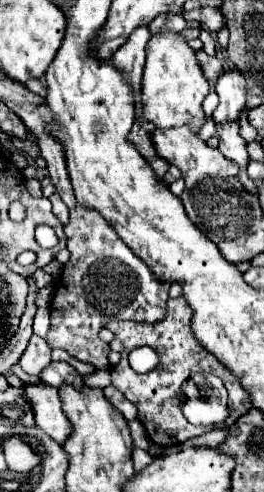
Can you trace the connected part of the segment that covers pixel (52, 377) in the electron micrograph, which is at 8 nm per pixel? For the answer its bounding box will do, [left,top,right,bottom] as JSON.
[40,362,78,388]

